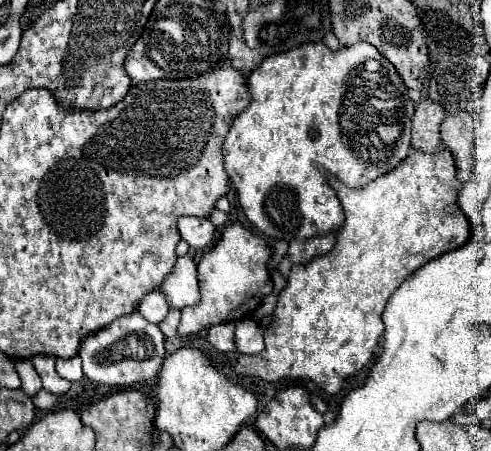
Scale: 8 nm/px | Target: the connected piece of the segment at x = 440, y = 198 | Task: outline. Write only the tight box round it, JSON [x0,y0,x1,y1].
[234,147,470,393]

